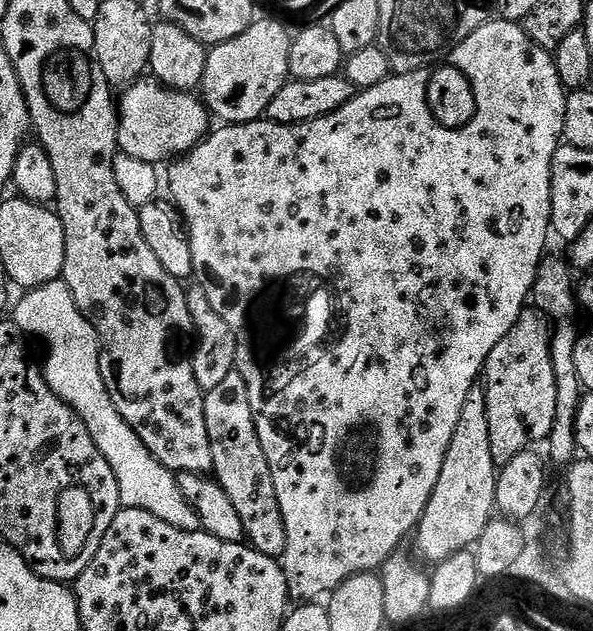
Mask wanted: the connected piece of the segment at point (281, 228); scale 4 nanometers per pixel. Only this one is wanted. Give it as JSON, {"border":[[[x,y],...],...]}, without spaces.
{"border":[[[491,20],[491,21],[489,21],[489,22],[485,22],[485,23],[484,23],[484,25],[482,25],[482,26],[481,26],[481,27],[480,27],[480,28],[476,28],[476,32],[472,32],[472,36],[468,36],[468,40],[464,40],[464,44],[460,44],[460,45],[459,45],[459,46],[457,46],[457,48],[455,48],[455,49],[454,49],[454,50],[453,50],[453,52],[452,52],[452,53],[451,53],[451,54],[450,54],[450,55],[452,55],[452,57],[453,57],[453,58],[454,58],[454,62],[458,62],[458,66],[462,66],[462,70],[466,70],[466,74],[478,74],[478,78],[474,78],[474,86],[478,86],[478,118],[474,118],[474,122],[470,122],[470,126],[466,126],[466,130],[442,130],[442,126],[434,126],[434,118],[430,118],[430,114],[426,114],[426,102],[422,102],[422,90],[426,90],[426,78],[427,78],[427,77],[428,77],[428,69],[424,69],[424,70],[413,70],[413,71],[412,71],[412,72],[408,72],[408,73],[407,73],[407,74],[394,74],[394,75],[393,75],[393,76],[391,76],[391,77],[388,77],[388,78],[386,78],[386,79],[384,79],[384,80],[383,80],[383,82],[381,82],[381,83],[380,83],[380,84],[376,84],[376,85],[375,85],[375,86],[373,86],[373,87],[372,87],[372,88],[368,88],[368,89],[367,89],[367,90],[358,90],[358,91],[357,91],[357,93],[355,93],[355,95],[354,95],[354,98],[353,98],[353,99],[352,99],[352,100],[348,100],[348,104],[344,104],[344,108],[336,108],[336,112],[332,112],[332,113],[331,113],[331,114],[329,114],[329,115],[328,115],[328,116],[320,116],[320,120],[308,120],[308,121],[307,121],[307,122],[305,122],[305,123],[304,123],[304,124],[276,124],[276,123],[275,123],[275,122],[271,122],[271,121],[269,121],[269,120],[259,120],[259,121],[257,121],[257,122],[239,122],[239,123],[237,123],[237,124],[222,124],[222,125],[219,125],[219,127],[220,127],[220,128],[219,128],[219,130],[218,130],[218,127],[217,127],[217,128],[214,128],[214,129],[211,129],[211,131],[210,131],[210,133],[209,133],[209,134],[207,134],[207,135],[206,135],[206,137],[205,137],[205,138],[203,138],[203,139],[202,139],[202,141],[200,141],[200,142],[198,142],[198,143],[196,143],[196,145],[194,145],[194,147],[193,147],[193,148],[191,148],[191,149],[190,149],[190,151],[189,151],[189,152],[187,152],[187,153],[186,153],[186,154],[183,154],[183,155],[181,155],[181,157],[179,157],[179,158],[178,158],[178,159],[177,159],[177,160],[174,160],[174,161],[171,161],[171,162],[170,162],[170,163],[169,163],[169,166],[168,166],[168,169],[170,169],[170,194],[168,194],[168,198],[169,198],[169,201],[171,201],[171,202],[173,202],[173,203],[174,203],[174,205],[175,205],[175,206],[177,206],[177,208],[178,208],[178,211],[179,211],[179,212],[180,212],[180,213],[181,213],[181,214],[182,214],[182,218],[183,218],[183,220],[184,220],[184,221],[185,221],[185,222],[186,222],[186,230],[187,230],[187,232],[189,232],[189,233],[190,233],[190,243],[191,243],[191,244],[192,244],[192,264],[193,264],[193,265],[194,265],[194,278],[195,278],[195,279],[196,279],[196,282],[197,282],[197,285],[199,285],[199,286],[201,286],[201,287],[202,287],[202,291],[203,291],[203,292],[205,292],[205,294],[206,294],[206,301],[205,301],[205,305],[206,305],[206,306],[207,306],[207,307],[209,307],[209,306],[210,306],[210,311],[209,311],[209,313],[210,313],[210,314],[211,314],[211,315],[213,315],[213,317],[215,317],[215,318],[217,318],[217,319],[219,319],[219,320],[221,320],[221,321],[223,321],[223,322],[229,322],[229,323],[231,323],[231,324],[239,324],[239,323],[238,323],[238,322],[242,322],[242,321],[244,321],[244,320],[245,320],[245,318],[246,318],[246,313],[248,313],[248,312],[249,312],[249,310],[250,310],[250,318],[251,318],[251,322],[250,322],[250,330],[251,330],[251,332],[252,332],[252,333],[254,333],[254,334],[282,334],[282,338],[283,338],[283,342],[274,342],[274,343],[272,343],[272,344],[271,344],[271,346],[270,346],[270,350],[271,350],[271,352],[272,352],[272,353],[274,353],[274,354],[282,354],[282,353],[286,353],[286,354],[290,354],[290,371],[288,371],[288,372],[287,372],[287,374],[286,374],[286,378],[278,378],[278,379],[276,379],[276,380],[275,380],[275,382],[272,382],[272,383],[270,383],[270,384],[269,384],[269,386],[268,386],[268,392],[269,392],[269,394],[270,394],[270,395],[271,395],[271,396],[272,396],[272,397],[273,397],[273,398],[261,398],[261,396],[260,396],[260,395],[258,395],[258,381],[260,381],[260,380],[261,380],[261,378],[262,378],[262,370],[261,370],[261,368],[260,368],[260,367],[258,367],[258,358],[257,358],[257,356],[256,356],[256,355],[254,355],[254,354],[253,354],[253,352],[252,352],[252,351],[250,351],[250,350],[249,350],[249,348],[248,348],[248,347],[246,347],[246,344],[242,344],[242,345],[239,345],[239,348],[238,348],[238,351],[237,351],[237,352],[236,352],[236,372],[237,372],[237,374],[239,374],[239,375],[240,375],[240,376],[244,376],[244,384],[248,384],[248,396],[249,396],[249,397],[250,397],[250,399],[251,399],[251,400],[252,400],[252,412],[253,412],[253,413],[254,413],[254,419],[255,419],[255,420],[256,420],[256,428],[257,428],[257,429],[258,429],[258,435],[259,435],[259,436],[260,436],[260,444],[261,444],[261,445],[262,445],[262,447],[263,447],[263,448],[264,448],[264,456],[268,456],[268,468],[272,468],[272,484],[276,484],[276,500],[280,500],[280,512],[281,512],[281,513],[282,513],[282,515],[283,515],[283,516],[284,516],[284,528],[285,528],[285,529],[286,529],[286,531],[287,531],[287,532],[288,532],[288,548],[287,548],[287,549],[286,549],[286,550],[285,550],[285,551],[284,551],[284,552],[283,552],[283,554],[282,554],[282,556],[281,556],[281,559],[280,559],[280,565],[281,565],[281,568],[282,568],[282,571],[284,571],[284,573],[286,573],[286,586],[287,586],[287,587],[288,587],[288,589],[290,589],[290,598],[291,598],[291,599],[293,599],[293,601],[295,601],[295,600],[296,600],[296,601],[295,601],[295,603],[298,603],[298,604],[305,604],[305,603],[307,603],[307,602],[312,602],[312,601],[315,601],[315,600],[318,600],[318,599],[321,599],[321,597],[320,597],[320,596],[321,596],[321,594],[323,594],[323,596],[329,596],[329,595],[331,595],[331,594],[333,594],[333,593],[334,593],[334,590],[335,590],[335,589],[336,589],[336,587],[337,587],[337,586],[339,586],[339,585],[340,585],[340,584],[344,584],[344,580],[348,580],[348,579],[349,579],[349,578],[351,578],[351,577],[352,577],[352,576],[356,576],[356,575],[357,575],[357,574],[368,574],[368,573],[371,573],[371,572],[374,572],[374,571],[377,571],[377,570],[378,570],[378,569],[379,569],[379,568],[381,568],[381,566],[383,566],[383,564],[385,564],[385,562],[387,562],[387,561],[388,561],[388,559],[390,559],[390,557],[391,557],[391,556],[392,556],[392,555],[393,555],[393,554],[396,554],[396,553],[399,553],[399,550],[400,550],[400,547],[401,547],[401,546],[398,546],[398,545],[400,545],[400,544],[401,544],[401,542],[402,542],[402,541],[404,541],[404,540],[405,540],[405,538],[406,538],[406,537],[408,537],[408,536],[409,536],[409,534],[410,534],[410,537],[411,537],[411,535],[413,535],[413,534],[414,534],[414,533],[415,533],[415,531],[417,531],[417,528],[418,528],[418,521],[419,521],[419,520],[420,520],[420,519],[421,519],[421,518],[422,518],[422,517],[423,517],[423,516],[424,516],[424,508],[425,508],[425,507],[426,507],[426,505],[427,505],[427,504],[428,504],[428,500],[429,500],[429,499],[430,499],[430,497],[431,497],[431,496],[432,496],[432,492],[433,492],[433,491],[434,491],[434,489],[435,489],[435,488],[436,488],[436,480],[440,480],[440,468],[444,468],[444,456],[445,456],[445,455],[446,455],[446,453],[447,453],[447,452],[448,452],[448,444],[452,444],[452,432],[456,432],[456,424],[457,424],[457,423],[458,423],[458,421],[460,421],[460,412],[461,412],[461,411],[462,411],[462,409],[464,409],[464,400],[468,400],[468,392],[472,392],[472,388],[473,388],[473,387],[474,387],[474,386],[475,386],[475,385],[476,385],[476,383],[477,383],[477,382],[478,382],[478,381],[479,381],[479,378],[480,378],[480,375],[481,375],[481,374],[482,374],[482,373],[483,373],[483,371],[485,371],[485,368],[486,368],[486,361],[487,361],[487,360],[488,360],[488,356],[489,356],[489,355],[490,355],[490,353],[491,353],[491,352],[492,352],[492,348],[496,348],[496,344],[500,344],[500,340],[504,340],[504,336],[508,336],[508,332],[509,332],[509,331],[510,331],[510,329],[512,329],[512,328],[513,328],[513,327],[514,327],[514,325],[515,325],[515,324],[516,324],[516,320],[517,320],[517,319],[518,319],[518,318],[519,318],[519,317],[520,317],[520,315],[522,315],[522,312],[523,312],[523,310],[525,310],[525,309],[527,309],[527,306],[528,306],[528,303],[529,303],[529,302],[530,302],[530,301],[531,301],[531,298],[532,298],[532,295],[533,295],[533,293],[534,293],[534,281],[535,281],[535,280],[536,280],[536,272],[537,272],[537,271],[538,271],[538,269],[539,269],[539,268],[540,268],[540,264],[541,264],[541,263],[542,263],[542,260],[543,260],[543,257],[544,257],[544,255],[545,255],[545,254],[546,254],[546,253],[547,253],[547,250],[546,250],[546,237],[548,237],[548,236],[549,236],[549,237],[551,237],[551,234],[552,234],[552,227],[551,227],[551,224],[550,224],[550,181],[551,181],[551,180],[552,180],[552,156],[556,156],[556,152],[557,152],[557,151],[558,151],[558,148],[559,148],[559,146],[561,146],[561,145],[563,145],[563,142],[564,142],[564,116],[565,116],[565,115],[566,115],[566,95],[567,95],[567,93],[568,93],[568,91],[567,91],[567,89],[566,89],[566,87],[565,87],[565,86],[563,86],[563,85],[562,85],[562,81],[561,81],[561,80],[560,80],[560,76],[559,76],[559,75],[558,75],[558,73],[557,73],[557,72],[556,72],[556,64],[555,64],[555,63],[554,63],[554,60],[553,60],[553,57],[552,57],[552,54],[551,54],[551,51],[549,51],[549,50],[545,50],[545,49],[544,49],[544,48],[540,48],[540,47],[539,47],[539,46],[537,46],[537,44],[536,44],[536,43],[534,43],[534,42],[533,42],[533,41],[532,41],[532,39],[531,39],[531,38],[530,38],[530,37],[528,37],[528,35],[526,35],[526,31],[525,31],[525,30],[523,30],[523,29],[522,29],[522,27],[521,27],[521,25],[519,25],[519,23],[517,23],[517,22],[507,22],[507,21],[505,21],[505,20]]]}

